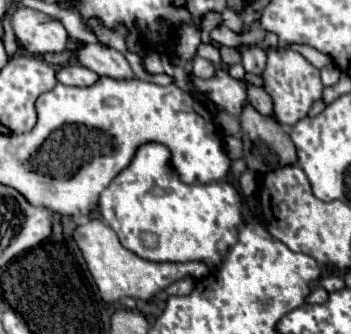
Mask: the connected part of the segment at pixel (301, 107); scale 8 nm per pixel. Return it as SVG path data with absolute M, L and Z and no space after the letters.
M269 47L267 49L267 67L265 67L261 79L263 79L263 89L273 99L275 119L285 127L293 127L299 119L303 119L307 115L311 105L321 99L323 83L319 77L319 69L313 67L309 61L305 61L303 55L293 49Z

